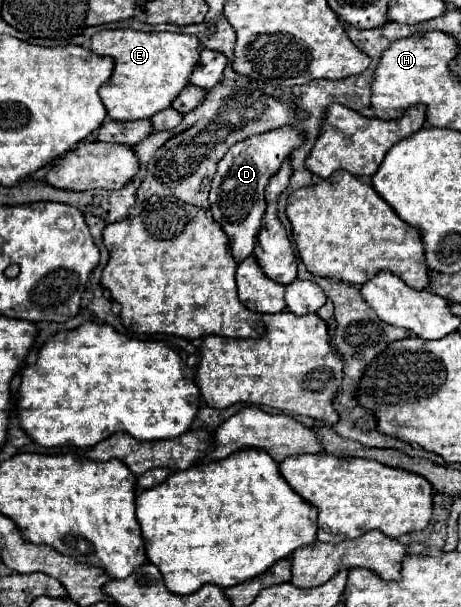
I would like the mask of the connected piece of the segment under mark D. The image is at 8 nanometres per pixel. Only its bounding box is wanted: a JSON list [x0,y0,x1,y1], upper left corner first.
[209,128,301,262]

